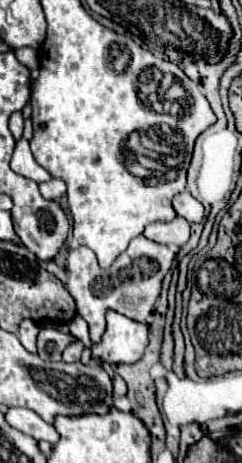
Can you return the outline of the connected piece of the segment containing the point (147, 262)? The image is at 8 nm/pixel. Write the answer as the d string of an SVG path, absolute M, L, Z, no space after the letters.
M137 236L131 240L129 248L107 268L99 268L95 252L87 246L79 246L75 250L69 250L67 254L67 290L75 300L77 314L89 324L89 336L91 342L97 344L103 336L105 326L105 314L109 310L115 310L135 322L145 322L155 308L155 302L161 294L161 282L165 274L169 272L171 264L175 260L175 254L153 240L147 240L145 236Z

